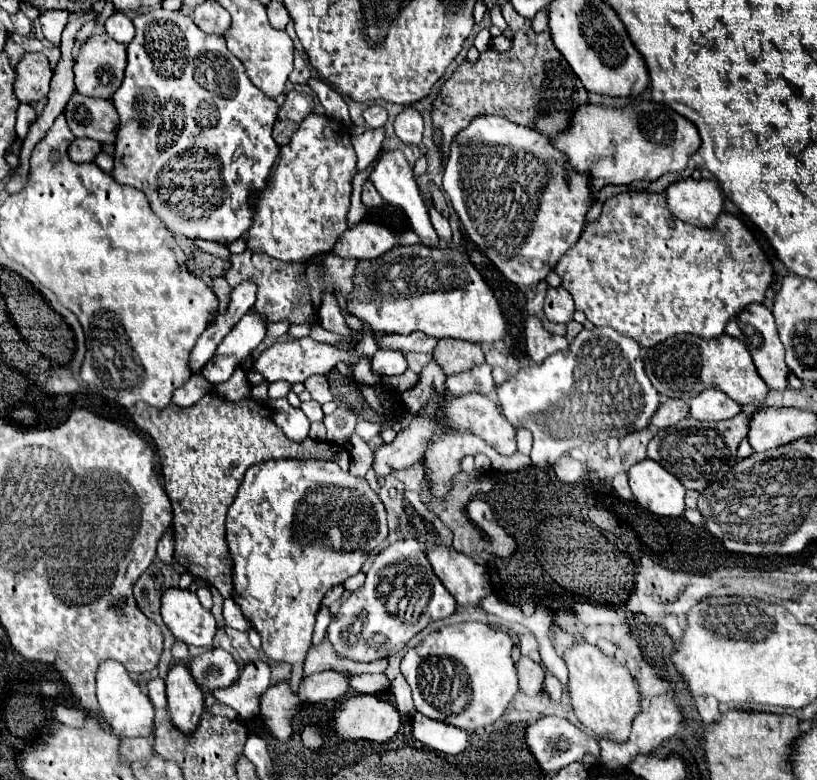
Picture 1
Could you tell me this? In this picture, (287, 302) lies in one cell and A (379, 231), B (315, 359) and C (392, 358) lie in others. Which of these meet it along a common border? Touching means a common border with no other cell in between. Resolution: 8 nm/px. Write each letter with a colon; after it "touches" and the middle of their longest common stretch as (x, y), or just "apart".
A: touches (343, 258)
B: touches (320, 341)
C: apart

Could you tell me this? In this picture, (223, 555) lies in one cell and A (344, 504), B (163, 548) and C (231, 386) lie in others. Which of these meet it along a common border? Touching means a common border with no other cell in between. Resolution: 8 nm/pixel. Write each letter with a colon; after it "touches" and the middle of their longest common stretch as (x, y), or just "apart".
A: touches (236, 496)
B: touches (174, 544)
C: touches (229, 399)

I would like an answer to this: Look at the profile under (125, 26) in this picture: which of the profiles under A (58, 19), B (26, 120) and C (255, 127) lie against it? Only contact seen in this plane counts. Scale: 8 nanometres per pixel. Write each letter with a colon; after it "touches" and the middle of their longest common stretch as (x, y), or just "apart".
A: apart
B: apart
C: touches (134, 29)

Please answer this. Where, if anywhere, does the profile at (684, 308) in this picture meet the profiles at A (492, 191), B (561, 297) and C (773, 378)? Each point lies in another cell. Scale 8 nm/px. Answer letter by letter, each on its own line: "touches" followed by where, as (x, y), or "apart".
A: touches (570, 247)
B: touches (570, 295)
C: touches (740, 310)

